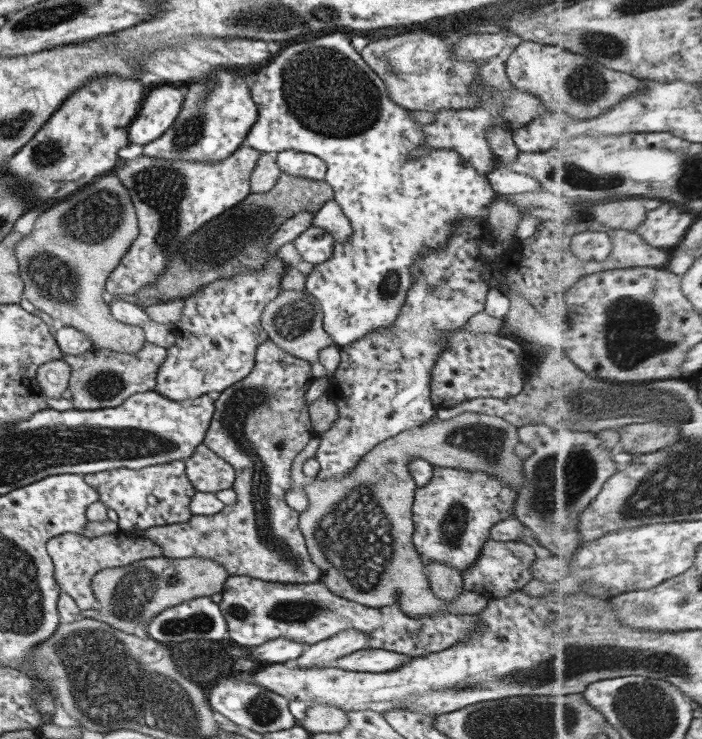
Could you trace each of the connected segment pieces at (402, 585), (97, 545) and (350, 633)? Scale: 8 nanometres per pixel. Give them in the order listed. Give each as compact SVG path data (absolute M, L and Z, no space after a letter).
M463 412L450 420L432 420L423 425L412 427L408 430L399 432L396 436L392 438L387 438L382 442L379 442L366 456L356 465L356 468L352 472L348 472L346 476L342 478L323 478L323 480L312 479L309 480L305 491L309 500L309 505L304 512L300 513L298 528L300 532L305 536L306 546L308 552L310 553L313 563L319 566L321 577L319 580L324 583L328 590L331 590L334 594L340 595L342 598L347 598L352 602L357 602L358 604L369 606L373 608L382 608L388 605L398 605L406 614L411 617L427 617L428 615L433 615L436 613L450 613L450 614L471 614L476 615L482 612L486 605L488 604L489 598L482 596L481 594L472 591L463 591L457 598L453 599L453 602L445 602L444 598L438 598L431 589L429 585L429 579L426 579L424 572L422 571L422 566L424 562L418 551L413 545L413 534L414 534L414 524L412 516L413 500L415 495L415 490L418 488L415 484L415 480L410 474L408 463L411 463L412 459L421 458L433 464L433 466L441 466L442 468L460 468L462 470L479 470L480 472L485 472L490 476L495 476L498 480L501 480L504 484L511 486L514 490L520 491L524 484L524 469L523 461L516 453L515 446L519 443L519 436L517 435L517 426L510 424L504 418L498 416L492 416L490 414L482 414L478 412Z
M122 530L99 537L88 538L76 533L64 533L47 542L47 551L55 568L55 577L64 593L72 597L81 610L96 608L97 598L92 590L94 575L101 570L126 566L133 562L162 557L162 549L148 538L133 538Z
M343 630L326 640L308 645L290 664L296 668L326 668L343 656L366 648L367 634L359 630Z

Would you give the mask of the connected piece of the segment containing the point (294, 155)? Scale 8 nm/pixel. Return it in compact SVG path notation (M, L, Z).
M283 150L276 154L275 159L282 173L312 180L325 180L327 164L315 154Z

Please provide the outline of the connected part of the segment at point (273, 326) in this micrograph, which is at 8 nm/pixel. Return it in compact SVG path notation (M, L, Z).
M281 290L280 294L266 304L262 312L261 324L268 333L269 339L284 352L308 361L320 360L320 352L326 346L332 346L333 341L323 328L323 313L316 297L306 291Z

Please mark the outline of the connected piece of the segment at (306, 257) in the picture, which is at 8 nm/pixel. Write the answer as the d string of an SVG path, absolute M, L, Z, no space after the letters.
M312 226L293 240L294 246L302 256L302 262L320 265L332 257L335 238L324 228Z

